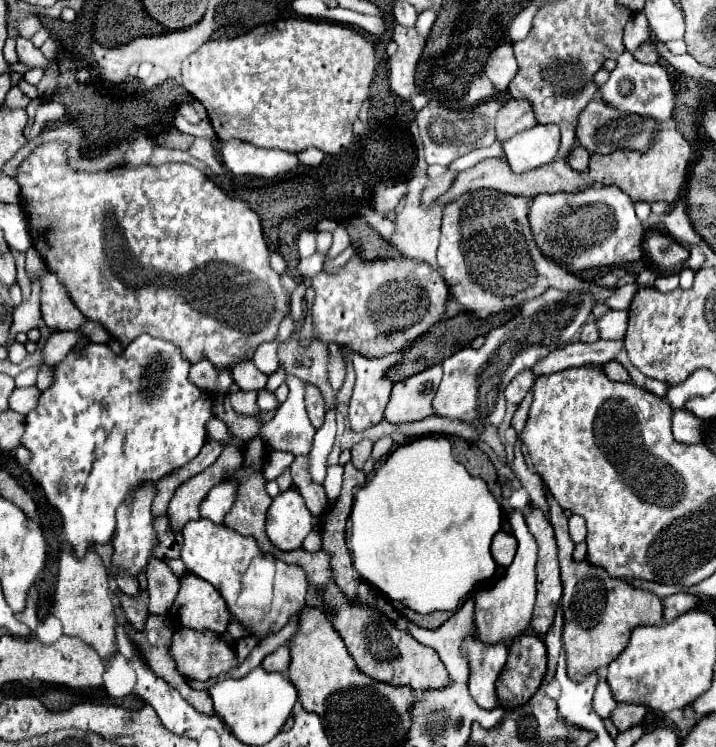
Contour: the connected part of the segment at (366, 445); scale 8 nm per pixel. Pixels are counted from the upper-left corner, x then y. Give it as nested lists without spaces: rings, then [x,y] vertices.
[[[362,439],[358,445],[352,447],[352,463],[354,467],[362,467],[366,463],[366,459],[370,457],[372,451],[372,441],[370,439]]]

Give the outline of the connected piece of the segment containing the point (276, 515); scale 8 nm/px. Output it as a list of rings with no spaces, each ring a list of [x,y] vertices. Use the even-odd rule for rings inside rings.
[[[296,489],[282,491],[274,497],[268,517],[266,533],[280,551],[294,551],[312,531],[312,513]]]

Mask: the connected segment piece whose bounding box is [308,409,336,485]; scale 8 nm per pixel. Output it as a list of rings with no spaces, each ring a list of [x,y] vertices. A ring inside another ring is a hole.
[[[330,409],[326,413],[326,421],[324,425],[316,431],[314,435],[314,441],[312,441],[312,449],[308,453],[308,473],[312,477],[314,483],[322,485],[324,479],[326,479],[326,471],[328,471],[328,465],[326,465],[326,459],[332,451],[332,445],[334,445],[334,437],[336,437],[336,421],[334,421],[334,409]]]

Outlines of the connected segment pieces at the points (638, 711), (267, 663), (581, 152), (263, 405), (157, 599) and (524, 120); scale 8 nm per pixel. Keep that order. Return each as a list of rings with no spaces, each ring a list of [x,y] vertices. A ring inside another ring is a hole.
[[[618,703],[616,709],[610,713],[610,721],[618,727],[618,731],[626,731],[628,727],[640,723],[646,715],[644,705],[632,705],[632,703]]]
[[[286,645],[278,647],[274,653],[270,653],[264,661],[262,661],[262,667],[266,671],[280,671],[284,673],[288,669],[288,663],[290,663],[290,651]]]
[[[576,145],[576,147],[572,149],[572,153],[566,157],[566,163],[568,163],[572,169],[580,171],[580,173],[588,169],[588,161],[590,161],[590,153],[588,153],[582,145]]]
[[[262,389],[262,391],[258,391],[258,407],[260,409],[278,409],[280,403],[278,403],[278,399],[272,393]]]
[[[156,557],[148,561],[148,593],[150,593],[150,613],[166,613],[172,607],[172,601],[178,593],[178,577]]]
[[[510,99],[502,105],[496,117],[496,135],[500,141],[514,137],[537,125],[536,117],[532,113],[532,103],[524,99]]]

